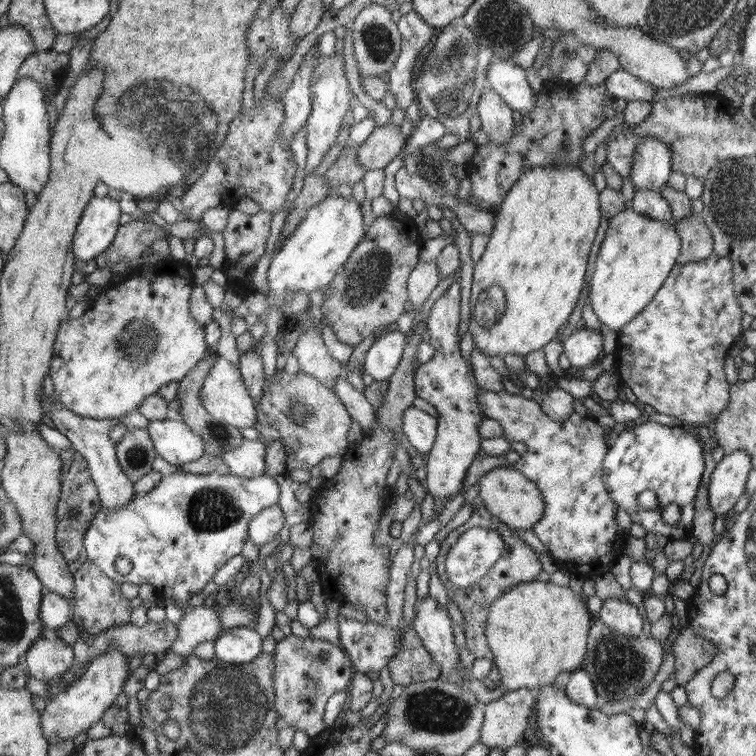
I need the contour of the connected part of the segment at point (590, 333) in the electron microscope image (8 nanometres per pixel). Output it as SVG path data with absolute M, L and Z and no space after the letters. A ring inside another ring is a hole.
M582 328L564 340L563 363L572 367L589 367L603 349L603 336L596 330Z

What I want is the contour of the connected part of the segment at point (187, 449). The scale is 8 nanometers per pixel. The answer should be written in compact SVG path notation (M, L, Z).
M151 420L147 425L151 445L157 457L162 457L170 464L180 465L194 462L204 455L204 442L191 428L182 421Z

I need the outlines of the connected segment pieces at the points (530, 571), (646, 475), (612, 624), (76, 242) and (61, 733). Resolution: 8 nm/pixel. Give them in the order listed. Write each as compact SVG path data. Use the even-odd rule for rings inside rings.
M478 503L477 507L472 511L470 518L461 526L453 529L440 545L440 551L436 558L437 573L440 576L440 581L446 588L447 596L452 598L456 602L458 608L461 610L466 623L463 625L463 631L465 632L466 646L474 658L488 658L492 660L492 668L489 674L482 679L483 683L490 689L498 688L501 686L499 682L498 669L493 664L493 654L491 654L490 647L488 646L485 635L485 624L489 613L490 605L503 593L510 588L520 583L528 583L536 581L536 576L542 572L541 563L538 559L539 553L533 549L519 534L512 528L509 528L507 524L504 524L495 517L484 505ZM472 527L480 527L497 532L504 539L504 550L497 558L496 564L485 574L482 580L478 580L476 584L472 584L470 588L462 589L454 585L448 578L445 571L445 558L450 550L450 547L458 540L464 531L467 531Z
M645 419L640 425L635 424L620 432L608 446L603 460L602 480L612 500L647 533L662 534L670 540L680 540L691 534L695 498L705 467L702 442L686 429L684 425L670 427ZM645 490L656 492L658 508L644 510L640 506L638 497ZM667 504L677 504L682 511L680 522L674 526L662 520L662 509Z
M607 598L603 600L595 619L627 637L642 636L642 615L636 605L626 599Z
M95 196L88 201L72 241L75 260L88 262L112 244L119 227L119 202L111 197Z
M108 647L103 655L93 658L84 675L72 682L68 689L52 695L50 703L41 712L41 725L44 736L49 743L59 743L74 739L81 732L87 731L106 712L107 708L116 704L118 694L123 692L127 682L129 660L118 647Z

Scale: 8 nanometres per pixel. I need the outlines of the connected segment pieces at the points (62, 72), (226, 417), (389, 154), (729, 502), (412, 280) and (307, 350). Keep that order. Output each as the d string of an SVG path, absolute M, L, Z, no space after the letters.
M52 48L46 51L35 51L20 65L18 79L33 78L41 86L45 105L48 106L52 100L50 90L54 88L53 90L58 93L66 80L69 60L68 52L56 52Z
M223 357L217 358L214 366L210 368L208 376L200 391L200 400L203 407L213 416L216 421L223 422L230 428L253 427L256 422L256 407L253 398L250 396L239 368L228 362Z
M392 120L387 122L387 125L375 127L372 134L357 147L357 159L360 166L363 166L366 170L384 170L394 158L398 155L402 155L405 148L407 139L400 131L398 125L394 125Z
M734 452L724 456L714 467L708 486L709 503L715 516L732 512L732 508L746 486L751 458L746 452Z
M418 261L407 278L407 293L414 309L420 310L422 308L440 281L441 276L435 261L431 263Z
M316 328L300 334L293 354L298 359L300 370L328 389L334 388L336 380L344 374L344 364L332 358Z

